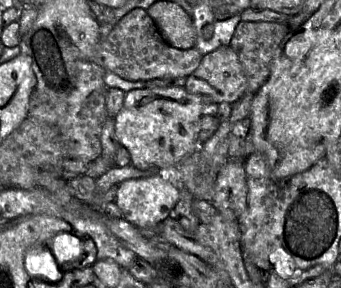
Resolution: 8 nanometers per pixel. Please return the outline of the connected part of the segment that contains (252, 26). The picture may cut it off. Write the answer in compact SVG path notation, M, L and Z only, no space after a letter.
M241 21L237 24L230 46L242 64L247 79L246 93L256 94L265 83L276 50L291 32L288 25L282 23Z

